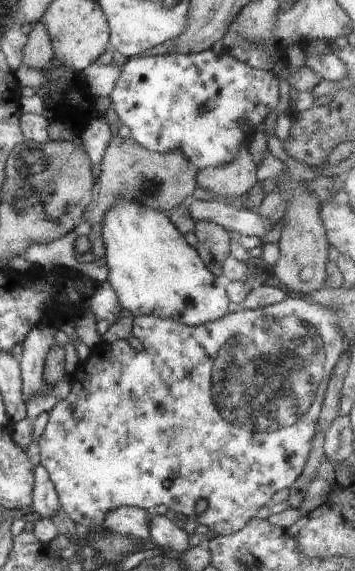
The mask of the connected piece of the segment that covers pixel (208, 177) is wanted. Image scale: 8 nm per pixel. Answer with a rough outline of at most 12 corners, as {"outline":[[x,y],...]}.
{"outline":[[247,144],[231,163],[196,174],[219,200],[247,194],[258,181]]}

